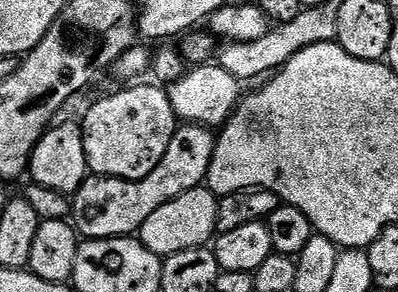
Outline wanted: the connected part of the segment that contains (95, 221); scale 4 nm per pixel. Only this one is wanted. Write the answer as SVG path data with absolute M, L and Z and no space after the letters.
M183 124L178 127L169 140L169 148L165 156L161 156L161 164L149 172L140 182L126 182L124 178L105 178L102 176L88 176L81 184L81 188L73 195L73 225L84 239L89 238L126 238L138 235L141 224L161 208L161 204L169 204L177 196L189 192L193 188L204 185L207 173L213 160L215 140L217 134L214 129L194 124Z

